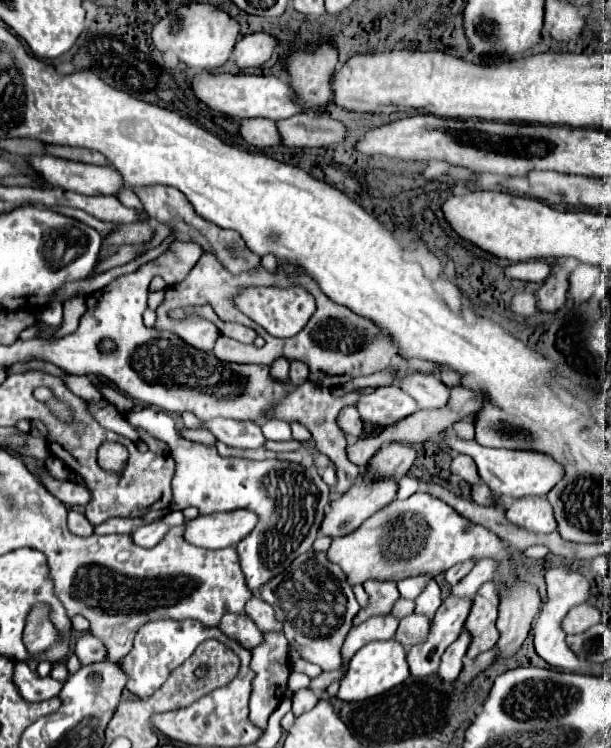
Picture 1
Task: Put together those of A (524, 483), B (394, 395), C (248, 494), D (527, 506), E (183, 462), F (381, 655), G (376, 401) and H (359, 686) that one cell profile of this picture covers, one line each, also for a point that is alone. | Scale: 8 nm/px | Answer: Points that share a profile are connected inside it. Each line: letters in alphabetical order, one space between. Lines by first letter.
A
B G
C E
D
F H

